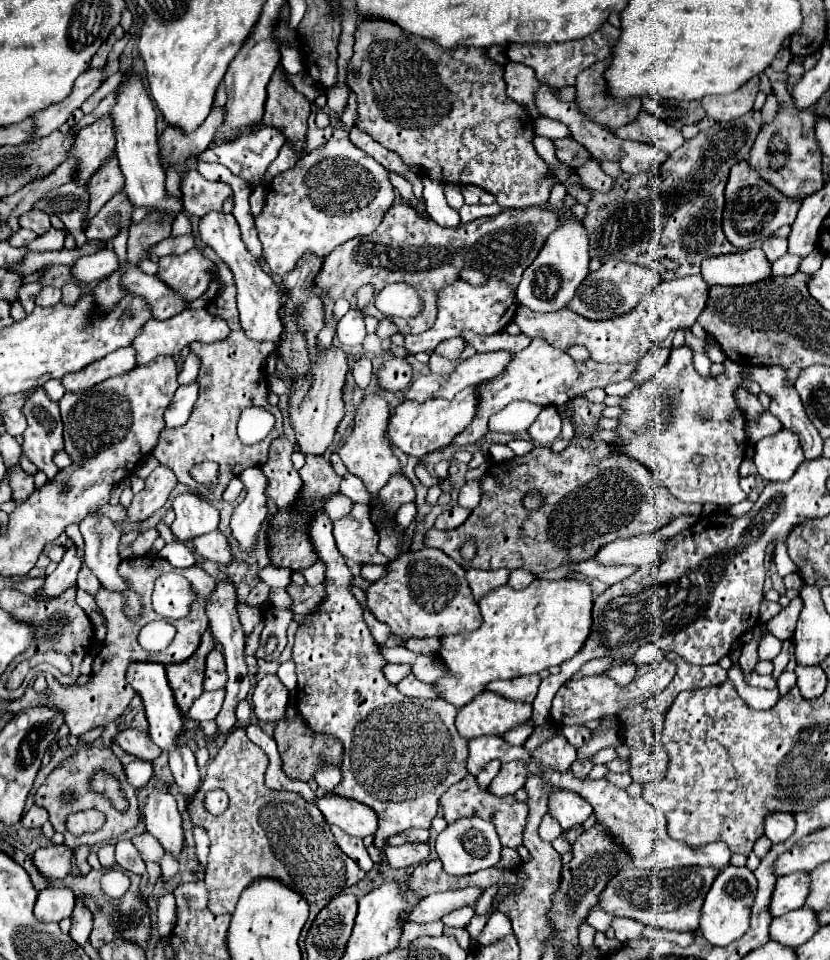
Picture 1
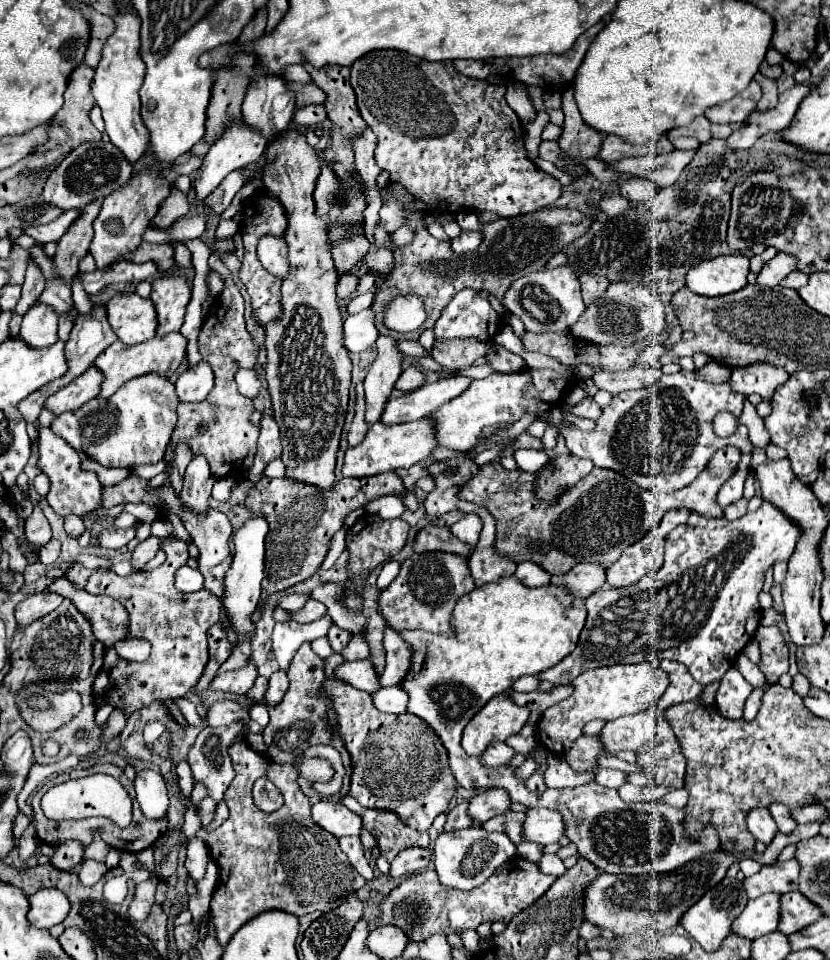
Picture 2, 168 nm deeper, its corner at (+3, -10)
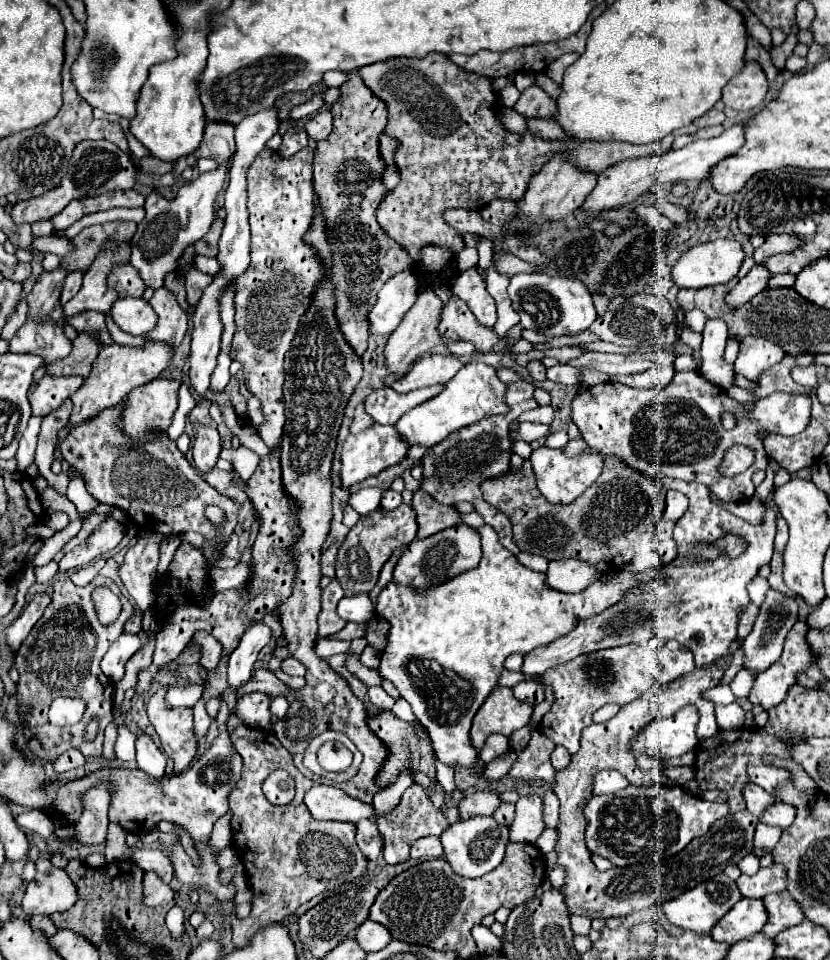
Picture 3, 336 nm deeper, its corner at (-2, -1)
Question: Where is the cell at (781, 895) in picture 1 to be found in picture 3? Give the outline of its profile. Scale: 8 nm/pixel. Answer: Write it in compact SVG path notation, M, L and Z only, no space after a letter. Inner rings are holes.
M744 898L738 902L714 928L712 938L718 942L734 944L738 940L744 940L746 936L752 936L764 928L768 922L768 910L764 902L758 898Z

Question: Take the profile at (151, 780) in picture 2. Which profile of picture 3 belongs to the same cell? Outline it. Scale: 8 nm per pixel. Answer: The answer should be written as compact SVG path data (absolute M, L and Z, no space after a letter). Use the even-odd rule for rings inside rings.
M138 734L136 740L136 762L142 772L146 772L150 778L162 780L166 776L166 756L164 752L152 742L150 736Z

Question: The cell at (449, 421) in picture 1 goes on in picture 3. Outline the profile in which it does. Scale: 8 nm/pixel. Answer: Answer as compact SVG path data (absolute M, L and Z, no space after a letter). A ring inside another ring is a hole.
M372 424L370 428L362 430L360 434L350 434L342 448L342 484L348 488L356 482L362 482L370 476L376 476L388 466L394 466L402 462L408 456L408 450L412 446L398 434L396 426L382 426Z

